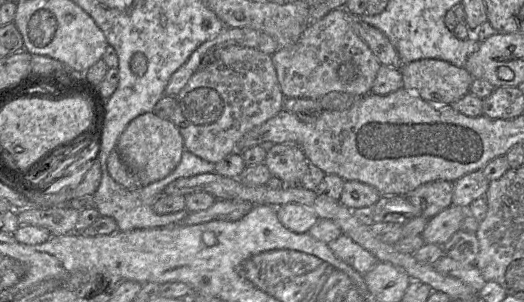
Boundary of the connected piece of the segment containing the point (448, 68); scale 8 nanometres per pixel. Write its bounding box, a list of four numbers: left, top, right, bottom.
[402,59,474,104]

